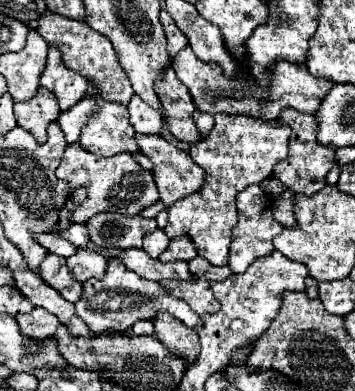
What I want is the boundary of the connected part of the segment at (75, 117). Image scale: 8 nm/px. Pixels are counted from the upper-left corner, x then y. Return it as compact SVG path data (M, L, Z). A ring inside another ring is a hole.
M86 96L74 108L70 108L68 112L62 112L58 116L58 122L60 122L60 128L66 136L66 142L78 142L80 140L80 130L86 124L86 120L92 116L94 108L96 108L96 100Z

